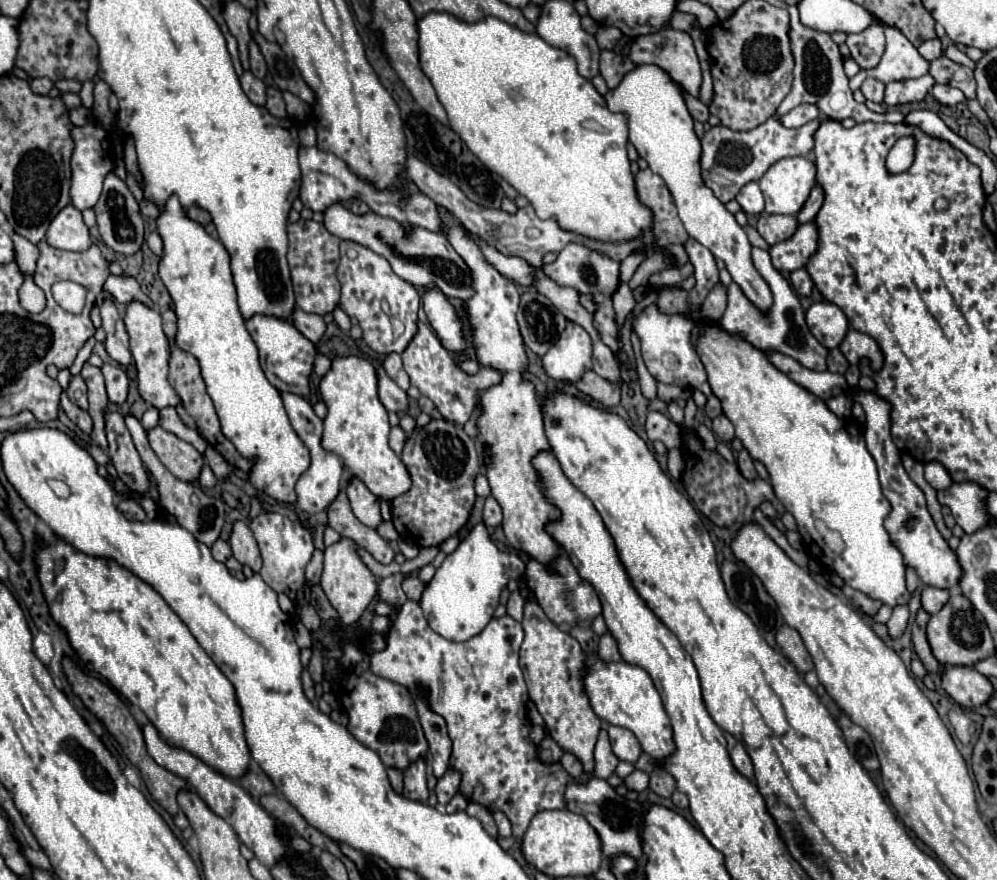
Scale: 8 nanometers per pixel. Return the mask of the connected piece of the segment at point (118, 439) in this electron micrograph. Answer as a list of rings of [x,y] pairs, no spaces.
[[[107,411],[105,413],[107,417],[107,427],[105,427],[105,433],[107,433],[107,439],[109,439],[109,457],[121,477],[121,481],[135,493],[147,493],[149,489],[149,475],[143,467],[143,461],[131,441],[131,435],[129,435],[129,429],[125,427],[125,421],[119,413],[111,413]]]

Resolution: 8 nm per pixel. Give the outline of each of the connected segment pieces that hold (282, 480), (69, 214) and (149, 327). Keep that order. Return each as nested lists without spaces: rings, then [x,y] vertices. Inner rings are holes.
[[[175,195],[165,201],[157,217],[157,231],[163,239],[159,277],[175,303],[177,315],[175,343],[179,349],[197,357],[223,435],[251,461],[249,483],[275,501],[295,503],[295,481],[307,471],[309,453],[287,419],[281,393],[267,381],[261,369],[257,345],[247,333],[245,319],[237,309],[227,249],[197,221],[185,215]]]
[[[71,203],[61,209],[47,229],[47,243],[63,251],[85,251],[91,245],[91,235],[83,223],[81,211]]]
[[[131,301],[131,303],[127,303],[125,327],[127,327],[127,333],[129,333],[129,345],[131,345],[131,353],[133,353],[133,359],[135,359],[135,365],[137,365],[137,373],[139,373],[137,381],[139,381],[141,397],[147,403],[151,403],[153,407],[177,405],[181,399],[167,381],[169,343],[167,343],[167,337],[161,329],[161,315],[155,313],[151,307],[143,305],[141,301]]]

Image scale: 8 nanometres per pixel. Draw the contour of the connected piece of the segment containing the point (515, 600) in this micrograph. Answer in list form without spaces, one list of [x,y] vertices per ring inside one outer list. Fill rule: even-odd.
[[[513,591],[507,601],[507,615],[513,617],[515,621],[521,621],[523,619],[523,605],[525,605],[525,599],[521,597],[521,593]]]

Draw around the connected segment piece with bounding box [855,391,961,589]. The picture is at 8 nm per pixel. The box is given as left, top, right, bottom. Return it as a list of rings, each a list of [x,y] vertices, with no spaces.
[[[859,391],[855,395],[855,401],[859,401],[865,409],[865,415],[867,415],[867,427],[865,427],[867,449],[877,463],[883,495],[891,503],[891,513],[885,519],[885,529],[889,531],[893,543],[903,553],[905,565],[913,567],[925,585],[939,587],[939,589],[951,589],[953,585],[959,583],[961,567],[957,563],[955,551],[949,549],[947,541],[937,531],[937,527],[935,527],[935,523],[933,523],[933,519],[927,511],[923,491],[909,479],[909,475],[905,473],[905,469],[901,465],[901,453],[899,453],[899,449],[895,447],[895,443],[891,441],[891,435],[889,435],[889,425],[891,425],[889,403],[879,399],[875,393],[869,393],[869,391]]]

